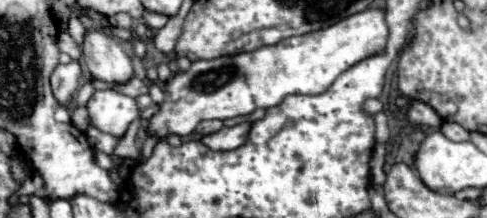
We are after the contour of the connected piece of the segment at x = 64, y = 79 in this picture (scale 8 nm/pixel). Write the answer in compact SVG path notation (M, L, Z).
M77 61L55 67L55 71L51 73L51 87L59 103L71 101L73 93L79 87L79 77L81 77L81 65Z

